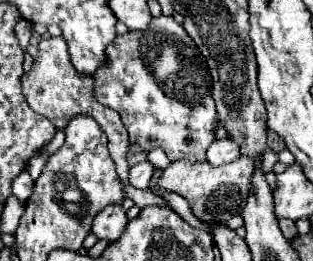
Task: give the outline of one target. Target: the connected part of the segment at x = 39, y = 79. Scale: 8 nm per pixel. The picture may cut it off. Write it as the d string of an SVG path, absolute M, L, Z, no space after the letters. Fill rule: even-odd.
M48 38L48 40L42 40L38 44L38 54L34 56L34 62L32 62L32 68L30 72L22 74L22 94L28 102L28 106L46 116L58 130L64 130L66 128L66 122L78 114L84 114L84 116L92 116L106 132L108 136L108 150L110 150L110 156L112 160L116 162L116 170L118 170L118 176L120 180L130 186L128 182L128 162L126 162L126 154L128 154L128 148L130 148L130 142L128 142L128 132L124 130L124 124L120 120L120 116L116 114L116 110L100 104L94 100L92 96L92 90L94 90L94 80L92 78L86 78L86 76L80 76L74 66L70 64L70 58L68 58L68 48L66 48L66 42L64 38Z

